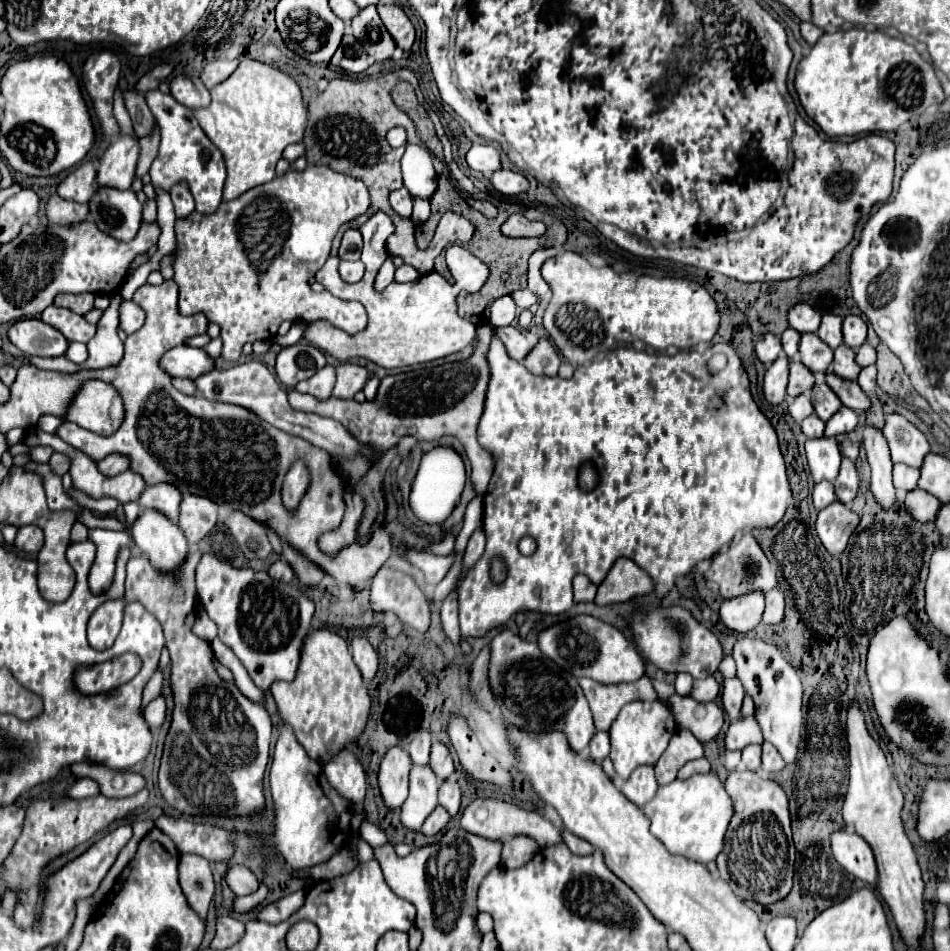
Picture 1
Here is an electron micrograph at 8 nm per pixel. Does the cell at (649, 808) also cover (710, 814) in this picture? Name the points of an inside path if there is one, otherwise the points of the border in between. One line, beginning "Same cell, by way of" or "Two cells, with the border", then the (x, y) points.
Same cell, by way of (708, 812)

